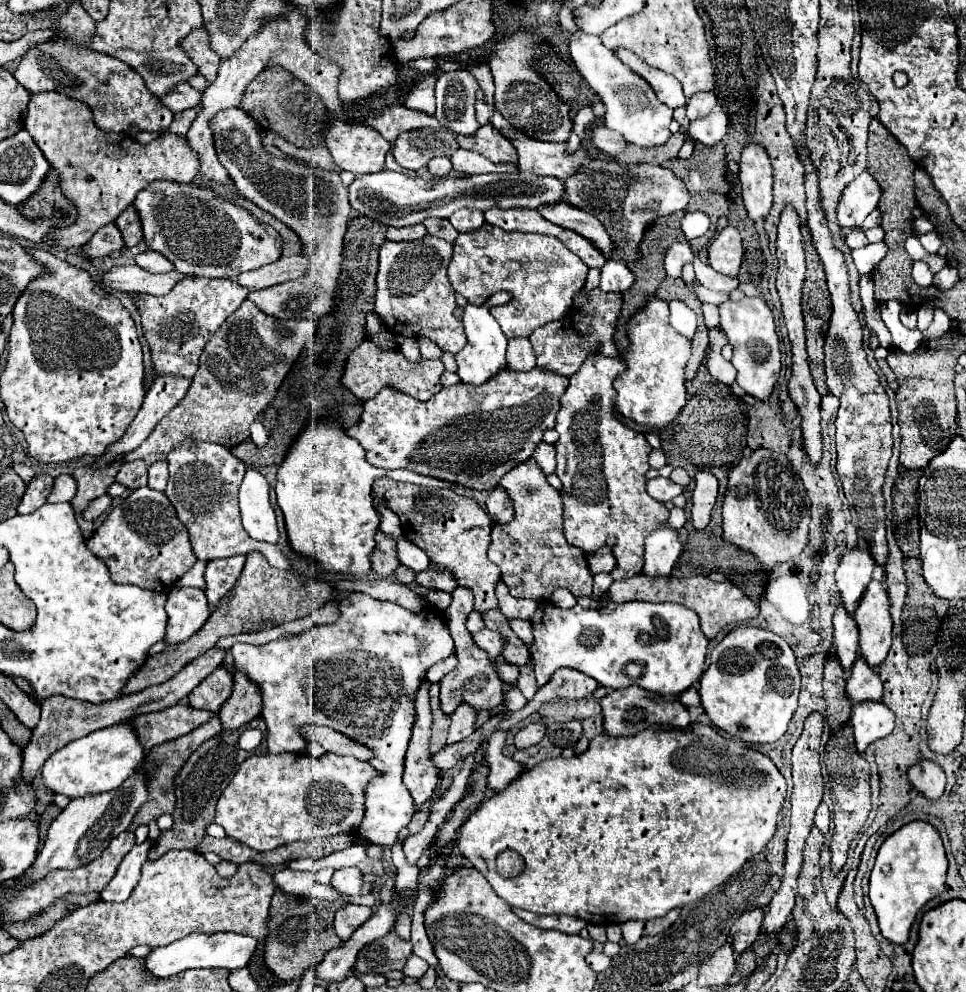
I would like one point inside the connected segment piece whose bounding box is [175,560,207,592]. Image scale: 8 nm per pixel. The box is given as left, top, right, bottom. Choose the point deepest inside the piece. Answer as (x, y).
(195, 578)

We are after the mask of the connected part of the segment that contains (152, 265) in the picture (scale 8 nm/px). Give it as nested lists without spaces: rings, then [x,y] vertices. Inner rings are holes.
[[[151,250],[137,254],[135,264],[137,264],[139,268],[151,272],[151,274],[167,274],[167,272],[173,270],[173,264],[171,264],[165,256],[161,256],[161,254],[157,254],[157,252],[151,252]]]

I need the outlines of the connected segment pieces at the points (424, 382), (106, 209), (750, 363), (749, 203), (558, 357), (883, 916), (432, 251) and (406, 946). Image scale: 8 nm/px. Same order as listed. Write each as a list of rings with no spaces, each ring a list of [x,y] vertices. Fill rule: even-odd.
[[[363,340],[347,356],[343,376],[341,376],[341,386],[347,388],[361,402],[371,400],[371,396],[377,396],[377,392],[381,392],[385,386],[391,386],[407,396],[413,396],[415,400],[429,400],[435,392],[441,390],[439,376],[443,370],[445,368],[443,368],[441,360],[421,358],[421,362],[409,362],[409,360],[405,360],[405,356],[399,348],[381,350],[375,342]]]
[[[39,92],[31,96],[25,130],[59,176],[63,194],[77,208],[77,222],[57,232],[55,244],[71,250],[91,240],[91,236],[117,220],[133,204],[139,190],[155,178],[191,182],[199,172],[199,154],[189,146],[187,136],[165,132],[149,144],[139,144],[127,132],[103,132],[95,126],[91,108],[59,92]]]
[[[743,298],[741,302],[723,302],[719,304],[721,328],[727,334],[729,344],[733,346],[731,364],[737,370],[737,384],[759,402],[769,402],[775,382],[781,372],[781,350],[779,338],[775,334],[773,312],[763,298]]]
[[[747,144],[743,148],[741,160],[739,160],[741,172],[741,194],[743,204],[751,220],[765,220],[771,210],[771,184],[773,184],[773,168],[767,160],[765,150],[759,144]]]
[[[601,288],[585,290],[587,302],[581,308],[571,308],[563,318],[547,322],[529,336],[533,344],[533,352],[537,356],[537,368],[545,372],[553,372],[559,376],[573,376],[581,364],[587,360],[591,354],[603,354],[603,356],[619,356],[619,350],[615,346],[615,326],[621,314],[623,306],[623,294],[621,292],[603,292]]]
[[[915,820],[893,832],[879,848],[875,866],[871,870],[869,898],[875,908],[881,934],[895,942],[905,944],[909,940],[909,930],[917,918],[917,912],[945,888],[947,856],[939,830],[925,822]]]
[[[429,234],[415,242],[385,242],[379,248],[375,314],[379,314],[395,334],[411,338],[427,336],[435,340],[441,350],[457,354],[465,344],[465,332],[461,320],[453,316],[457,302],[447,276],[451,252],[453,246],[449,242]]]
[[[389,932],[387,936],[367,944],[355,962],[359,972],[381,972],[387,974],[389,970],[403,970],[407,958],[411,956],[411,944],[397,936],[397,932]]]

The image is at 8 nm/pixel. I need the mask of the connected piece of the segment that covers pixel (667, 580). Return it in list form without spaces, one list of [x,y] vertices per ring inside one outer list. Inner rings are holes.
[[[647,574],[633,576],[631,580],[613,582],[609,588],[609,596],[613,602],[629,602],[629,600],[647,600],[647,602],[677,602],[685,608],[691,608],[701,618],[701,630],[711,640],[729,624],[737,624],[749,618],[759,616],[759,604],[755,604],[747,594],[743,594],[731,582],[713,582],[707,576],[693,576],[693,578],[675,578],[675,576],[661,576],[653,578]]]

